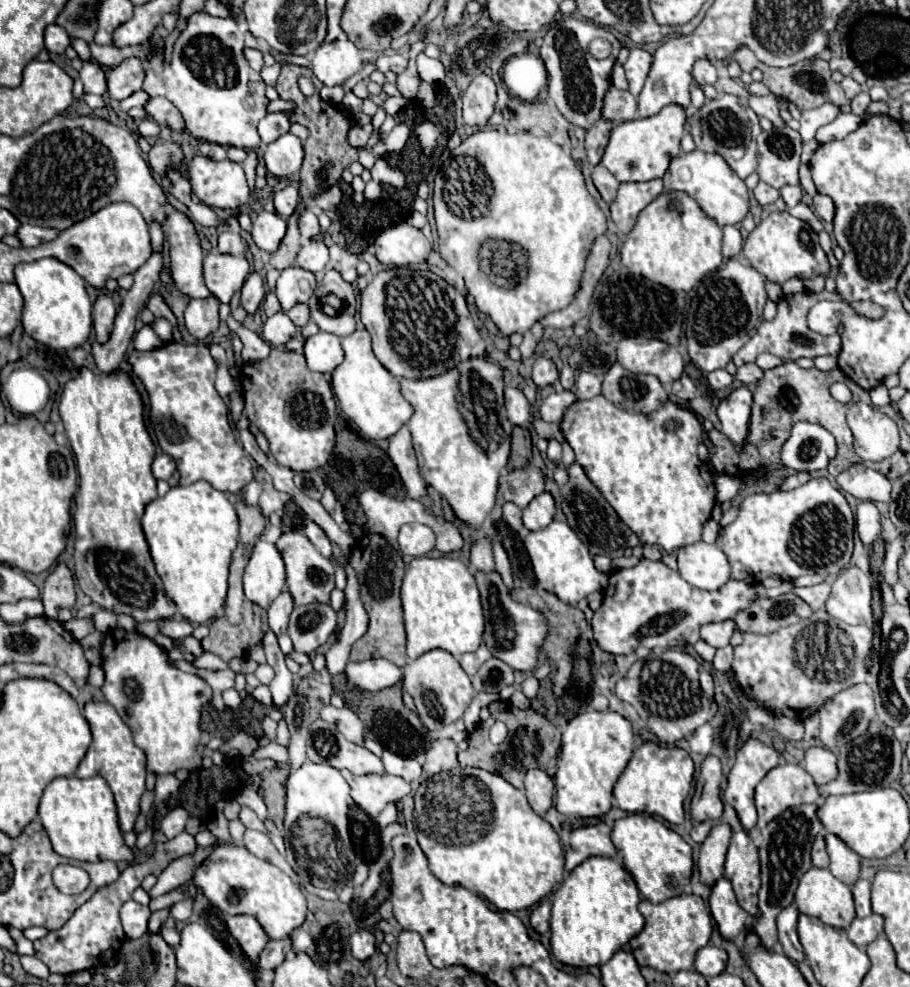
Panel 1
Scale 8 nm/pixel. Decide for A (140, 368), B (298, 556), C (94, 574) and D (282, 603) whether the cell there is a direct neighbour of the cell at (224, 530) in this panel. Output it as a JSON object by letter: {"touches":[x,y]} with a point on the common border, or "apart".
{"A":{"touches":[206,481]},"B":"apart","C":{"touches":[152,558]},"D":"apart"}

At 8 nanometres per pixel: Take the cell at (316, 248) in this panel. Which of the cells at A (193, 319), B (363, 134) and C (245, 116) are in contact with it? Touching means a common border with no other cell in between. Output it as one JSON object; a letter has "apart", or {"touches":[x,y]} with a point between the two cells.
{"A":"apart","B":"apart","C":"apart"}

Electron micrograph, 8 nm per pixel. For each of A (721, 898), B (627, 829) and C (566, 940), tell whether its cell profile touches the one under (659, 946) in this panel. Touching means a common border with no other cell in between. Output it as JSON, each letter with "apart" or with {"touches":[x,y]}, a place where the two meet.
{"A":{"touches":[710,914]},"B":{"touches":[664,900]},"C":{"touches":[644,920]}}

